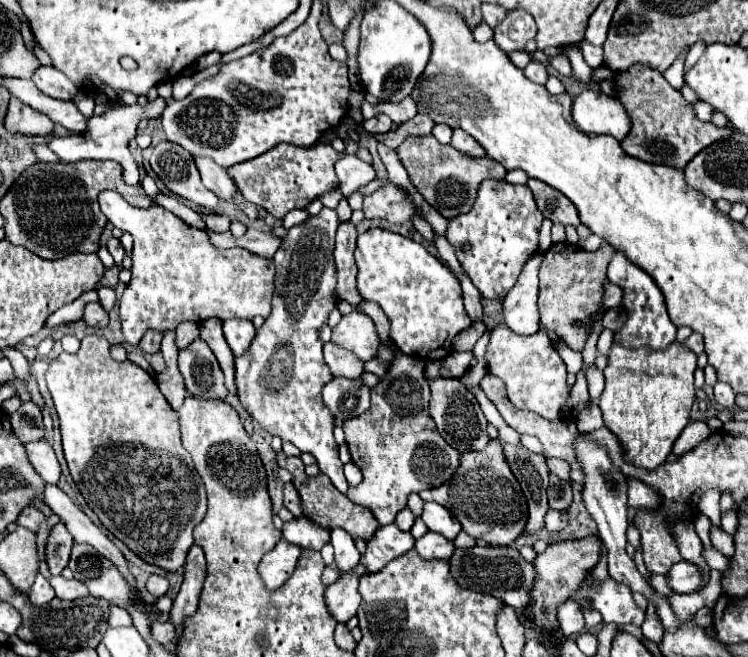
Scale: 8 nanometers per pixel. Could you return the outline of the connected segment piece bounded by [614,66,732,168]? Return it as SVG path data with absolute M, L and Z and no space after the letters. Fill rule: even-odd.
M632 66L626 72L616 72L614 78L620 88L618 98L632 120L632 130L622 140L622 148L634 158L684 168L700 150L732 134L730 128L718 128L710 122L698 120L692 104L682 98L680 90L674 90L660 72L648 66Z

